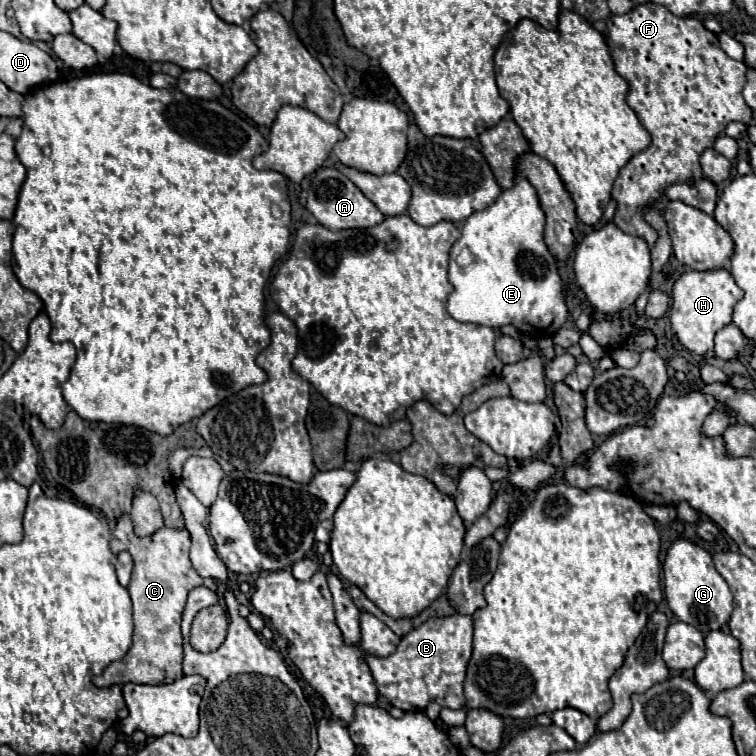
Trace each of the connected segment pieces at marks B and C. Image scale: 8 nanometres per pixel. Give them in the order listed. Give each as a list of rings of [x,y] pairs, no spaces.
[[[442,616],[430,618],[418,628],[402,636],[394,654],[386,658],[368,656],[366,662],[378,684],[380,694],[404,712],[422,712],[428,702],[438,702],[458,710],[464,706],[464,676],[472,656],[472,616]]]
[[[122,514],[112,532],[110,540],[112,552],[130,552],[134,558],[134,572],[128,584],[128,592],[132,596],[132,612],[134,612],[134,636],[128,654],[114,666],[110,666],[102,674],[102,684],[170,684],[182,678],[182,634],[180,622],[186,606],[188,592],[196,586],[206,586],[216,590],[216,580],[204,580],[196,574],[190,564],[190,536],[188,530],[176,528],[160,528],[152,536],[140,538],[134,534],[130,514]]]

